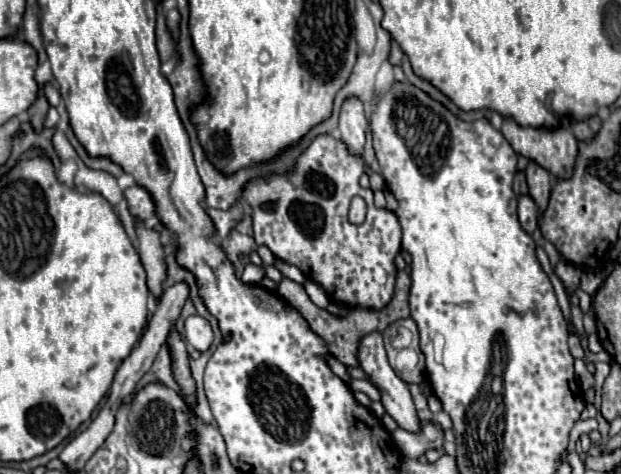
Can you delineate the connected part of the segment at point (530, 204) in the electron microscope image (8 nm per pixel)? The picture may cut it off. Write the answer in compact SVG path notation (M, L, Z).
M520 195L518 199L518 217L526 233L532 233L538 227L538 205L530 195Z

